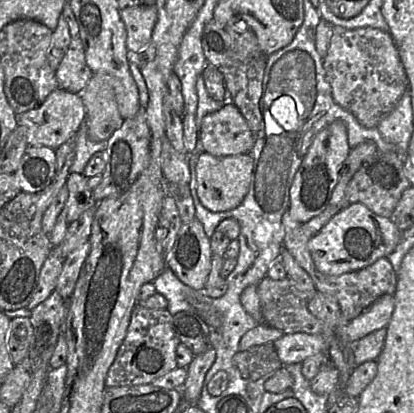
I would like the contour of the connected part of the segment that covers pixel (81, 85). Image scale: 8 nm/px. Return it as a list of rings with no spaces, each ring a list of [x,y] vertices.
[[[80,37],[71,39],[55,74],[60,88],[82,94],[94,73],[86,63],[85,50]]]

